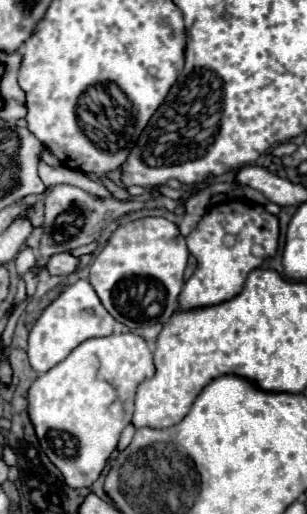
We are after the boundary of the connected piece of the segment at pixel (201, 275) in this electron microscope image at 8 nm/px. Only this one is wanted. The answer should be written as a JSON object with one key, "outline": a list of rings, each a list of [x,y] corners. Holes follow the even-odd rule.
{"outline":[[[230,200],[212,206],[198,222],[198,226],[186,236],[188,250],[198,260],[198,266],[192,278],[184,284],[184,290],[178,298],[178,306],[182,310],[188,310],[198,306],[220,304],[234,298],[244,288],[248,272],[260,268],[268,258],[276,254],[278,236],[280,236],[278,218],[272,216],[260,204],[246,202],[246,200]],[[226,234],[236,238],[234,246],[224,244]]]}

